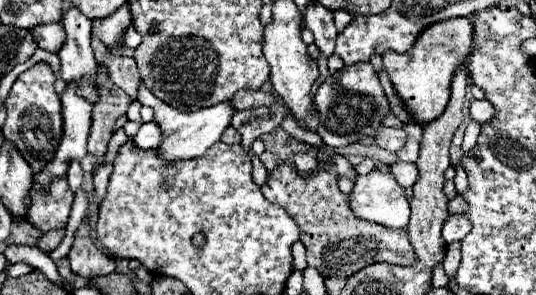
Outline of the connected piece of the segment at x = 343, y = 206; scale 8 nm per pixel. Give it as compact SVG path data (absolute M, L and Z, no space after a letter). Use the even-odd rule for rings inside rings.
M280 160L278 168L270 172L268 182L262 186L262 194L268 202L288 210L288 214L296 220L302 232L300 240L308 250L308 264L318 268L324 276L348 278L364 266L384 260L402 266L412 266L416 262L408 232L356 218L348 206L348 196L338 190L336 176L332 172L318 170L302 176L288 162Z

